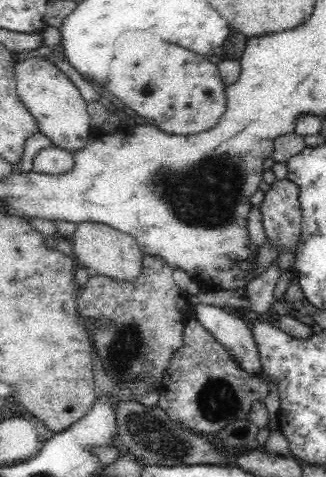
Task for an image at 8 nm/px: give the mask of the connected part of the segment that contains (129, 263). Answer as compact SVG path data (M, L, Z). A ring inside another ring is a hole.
M102 223L76 224L77 230L70 236L73 245L74 258L79 266L84 267L90 274L102 275L120 283L136 283L142 271L143 257L145 256L132 235L128 235Z

